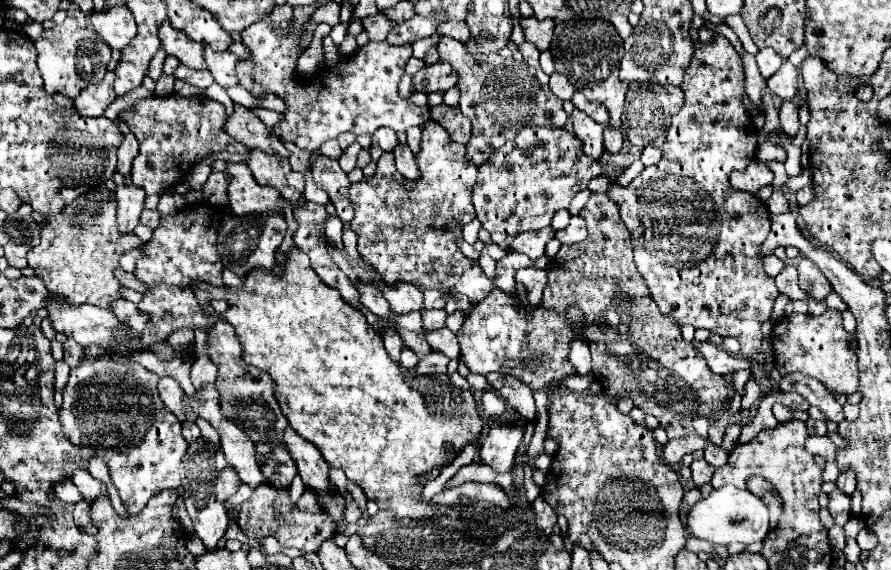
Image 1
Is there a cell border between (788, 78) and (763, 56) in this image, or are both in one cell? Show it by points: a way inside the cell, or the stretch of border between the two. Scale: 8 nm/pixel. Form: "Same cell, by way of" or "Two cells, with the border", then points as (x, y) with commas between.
Two cells, with the border (767, 80), (770, 77), (772, 77), (772, 75), (774, 75), (774, 73), (776, 73), (776, 71), (778, 71), (778, 69), (787, 60)

